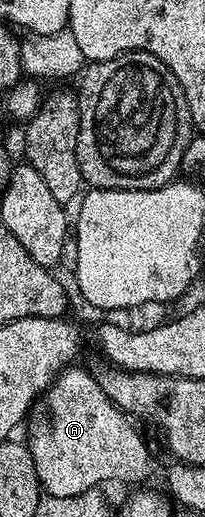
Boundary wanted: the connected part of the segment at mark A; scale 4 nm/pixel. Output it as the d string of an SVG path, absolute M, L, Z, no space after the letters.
M67 367L55 376L48 390L50 421L40 422L28 438L43 494L75 497L91 492L101 481L123 481L126 485L134 485L130 487L149 482L146 480L154 465L150 462L150 449L145 439L134 430L135 422L104 395L89 368L78 368Z

